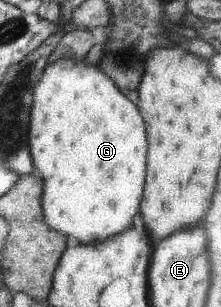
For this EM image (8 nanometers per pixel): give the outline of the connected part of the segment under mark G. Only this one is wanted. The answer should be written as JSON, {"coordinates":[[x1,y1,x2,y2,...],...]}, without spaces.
{"coordinates":[[64,57,48,63,41,72,40,80,37,80,33,88,33,101,29,116,29,147,31,150,33,165,40,170,43,178,43,193,41,198,44,218,46,224,58,232,64,233,67,238,77,238,82,244,96,244,97,242,109,239,112,235,122,232,128,227,132,227,134,216,138,214,140,208,140,196,144,190,144,180,146,180,146,130,144,130,144,120,138,112,138,106,132,104,124,92,114,84,112,77,109,77,98,65,88,65,82,59,71,59]]}

